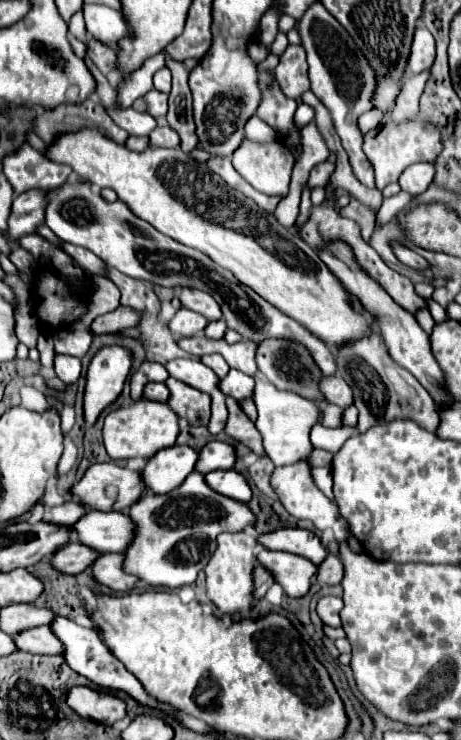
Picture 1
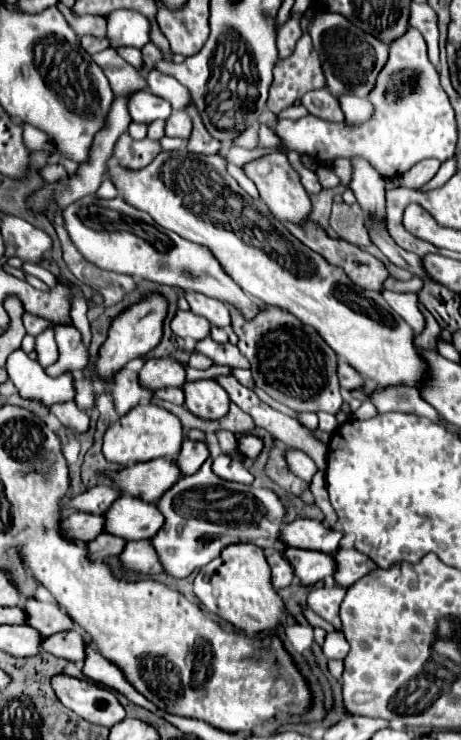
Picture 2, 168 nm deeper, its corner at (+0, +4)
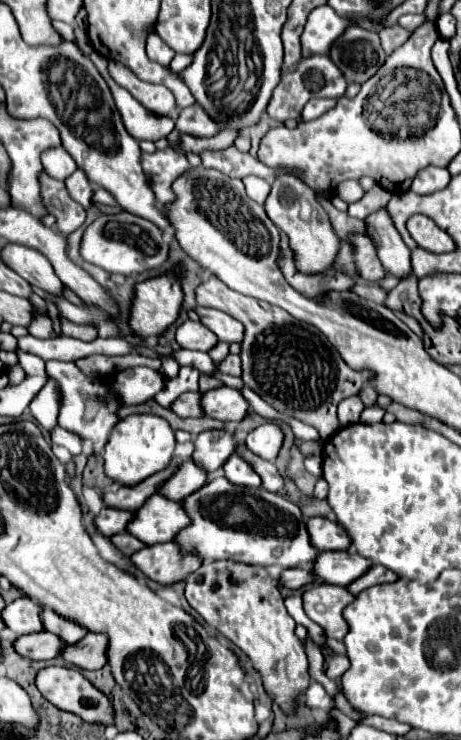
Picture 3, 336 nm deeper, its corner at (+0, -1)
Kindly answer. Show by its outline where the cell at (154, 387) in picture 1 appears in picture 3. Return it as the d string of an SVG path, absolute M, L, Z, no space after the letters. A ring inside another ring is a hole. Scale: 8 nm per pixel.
M183 393L171 403L171 411L179 417L201 417L201 393Z

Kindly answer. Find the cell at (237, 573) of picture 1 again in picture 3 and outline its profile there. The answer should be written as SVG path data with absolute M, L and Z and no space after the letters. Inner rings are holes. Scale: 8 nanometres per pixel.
M207 561L197 571L187 575L185 597L189 605L217 631L221 631L227 639L231 639L243 653L247 653L255 665L255 669L263 677L265 689L271 697L283 707L283 711L293 711L295 701L307 691L311 677L307 673L309 663L305 655L303 643L295 637L295 621L287 613L283 605L283 597L279 593L277 581L269 577L265 567L257 565L237 565L235 561Z

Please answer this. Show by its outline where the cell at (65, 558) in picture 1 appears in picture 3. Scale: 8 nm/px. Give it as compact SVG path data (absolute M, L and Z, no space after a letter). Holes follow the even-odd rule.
M117 533L117 535L111 537L111 541L113 541L113 545L115 545L123 555L127 555L127 557L131 557L137 549L145 547L139 539L135 539L135 537L129 535L129 533Z

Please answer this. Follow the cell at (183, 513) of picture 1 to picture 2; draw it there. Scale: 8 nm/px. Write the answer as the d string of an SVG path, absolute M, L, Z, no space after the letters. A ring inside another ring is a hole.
M192 429L188 435L192 440L205 442L210 455L199 472L181 478L157 502L159 510L165 516L165 524L153 538L153 546L161 558L165 572L175 578L187 578L195 568L201 568L215 560L223 548L239 542L251 542L263 550L273 548L285 552L287 546L279 534L287 510L281 498L269 488L221 480L211 468L213 460L222 454L215 434Z

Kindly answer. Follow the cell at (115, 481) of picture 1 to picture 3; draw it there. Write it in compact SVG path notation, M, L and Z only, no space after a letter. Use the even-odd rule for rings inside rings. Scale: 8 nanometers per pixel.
M187 461L187 463L179 465L165 483L161 483L159 493L173 501L181 501L189 493L193 493L201 485L205 485L205 481L207 481L205 471L201 467L197 467L193 461Z

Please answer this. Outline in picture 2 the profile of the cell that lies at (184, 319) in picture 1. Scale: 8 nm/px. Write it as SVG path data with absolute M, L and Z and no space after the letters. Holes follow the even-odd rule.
M177 312L177 316L171 320L171 330L179 338L203 340L205 336L209 336L211 324L193 312Z

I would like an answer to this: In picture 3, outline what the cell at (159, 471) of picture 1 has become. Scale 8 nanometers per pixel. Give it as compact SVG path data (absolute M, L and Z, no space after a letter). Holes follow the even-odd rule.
M203 431L195 439L193 463L207 473L213 473L233 455L235 445L237 441L229 431Z

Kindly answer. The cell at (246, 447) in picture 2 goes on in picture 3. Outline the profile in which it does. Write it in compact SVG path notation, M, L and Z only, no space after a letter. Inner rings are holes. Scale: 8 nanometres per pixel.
M263 423L261 427L253 429L245 439L245 447L267 461L273 461L277 457L281 443L283 433L275 423Z

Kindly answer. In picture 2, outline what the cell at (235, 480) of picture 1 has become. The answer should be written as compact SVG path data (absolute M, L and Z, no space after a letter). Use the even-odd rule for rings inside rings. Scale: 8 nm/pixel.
M221 454L213 460L213 472L223 480L253 484L253 474L243 466L243 462L235 460L231 456L225 456L225 454Z

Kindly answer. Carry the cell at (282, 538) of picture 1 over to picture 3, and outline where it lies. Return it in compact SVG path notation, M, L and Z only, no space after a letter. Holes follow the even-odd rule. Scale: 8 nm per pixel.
M325 517L309 519L307 531L309 531L311 545L319 551L345 551L351 545L345 529L339 523L333 523Z

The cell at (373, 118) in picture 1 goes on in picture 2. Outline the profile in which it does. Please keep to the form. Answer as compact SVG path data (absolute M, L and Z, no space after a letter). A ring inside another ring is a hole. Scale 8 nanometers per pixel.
M353 94L339 96L339 102L341 102L341 110L345 114L345 120L349 124L359 124L359 122L367 120L367 116L373 112L373 106L365 98L357 98Z

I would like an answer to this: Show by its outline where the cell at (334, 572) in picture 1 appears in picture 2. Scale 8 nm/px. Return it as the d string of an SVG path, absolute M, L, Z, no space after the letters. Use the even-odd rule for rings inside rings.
M341 548L335 554L337 560L337 572L335 572L335 582L349 588L353 582L357 582L361 576L373 572L377 566L373 564L373 560L369 560L365 554L357 552L355 548L345 550Z

